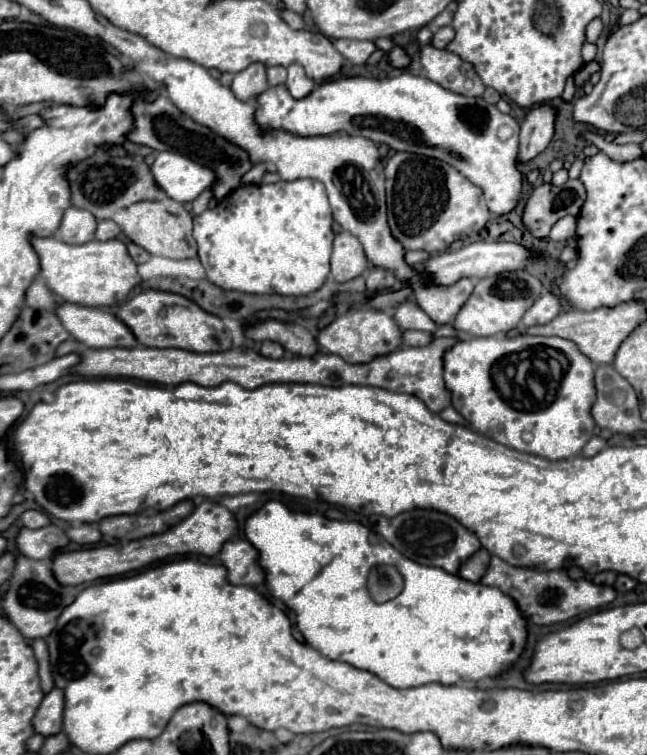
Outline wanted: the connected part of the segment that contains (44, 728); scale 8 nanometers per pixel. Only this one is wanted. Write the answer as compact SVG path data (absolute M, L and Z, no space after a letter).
M53 687L41 701L37 715L33 719L33 727L37 733L49 737L59 733L61 725L63 725L63 689Z

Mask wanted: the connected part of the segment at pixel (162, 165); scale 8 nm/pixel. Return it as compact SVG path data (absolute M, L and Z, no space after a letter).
M163 151L157 155L151 165L151 173L157 185L175 201L187 203L197 199L205 189L213 189L217 175L213 169L207 169L181 153Z

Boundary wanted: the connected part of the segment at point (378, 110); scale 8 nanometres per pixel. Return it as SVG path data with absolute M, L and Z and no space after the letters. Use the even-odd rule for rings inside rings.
M401 73L389 79L333 79L317 85L311 95L299 101L287 93L285 85L277 85L259 97L255 121L261 129L287 129L303 137L345 131L375 143L387 143L395 151L423 153L447 161L471 183L481 187L487 209L497 217L511 213L521 199L523 173L517 169L519 123L481 97L453 93L423 75ZM503 125L513 129L513 135L505 141L497 135Z

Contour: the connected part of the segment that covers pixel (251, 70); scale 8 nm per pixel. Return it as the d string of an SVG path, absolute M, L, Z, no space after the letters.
M261 63L249 65L245 71L239 71L231 83L231 91L235 93L237 99L255 103L257 97L267 89L267 77L265 77L265 67Z

